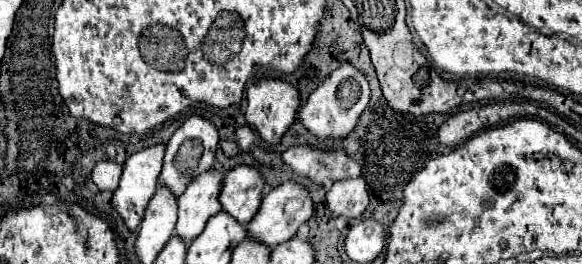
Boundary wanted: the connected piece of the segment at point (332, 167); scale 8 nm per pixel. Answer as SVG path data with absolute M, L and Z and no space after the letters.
M305 144L285 150L281 158L295 174L313 180L319 186L327 184L329 180L337 182L357 178L361 174L361 166L341 150L323 152Z

